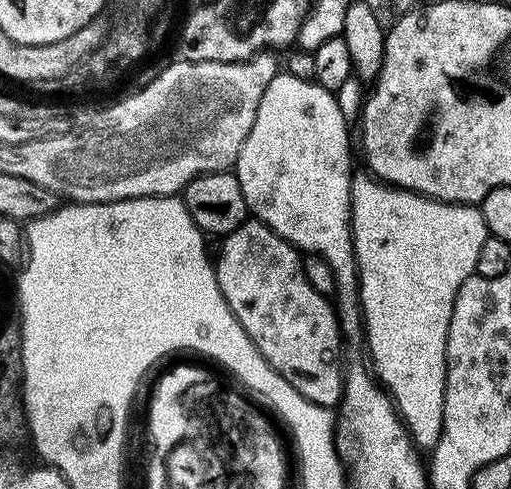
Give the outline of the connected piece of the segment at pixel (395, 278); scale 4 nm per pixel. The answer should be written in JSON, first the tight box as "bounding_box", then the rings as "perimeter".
{"bounding_box":[351,174,490,444],"perimeter":[[[358,174],[353,180],[351,189],[353,198],[353,248],[357,258],[357,281],[359,284],[359,302],[361,305],[361,318],[363,320],[363,339],[369,342],[369,359],[371,370],[378,383],[389,392],[398,412],[410,435],[418,444],[436,444],[441,436],[441,422],[443,421],[443,401],[445,400],[445,342],[447,341],[447,329],[451,325],[451,313],[455,305],[455,297],[459,289],[466,281],[473,278],[479,261],[479,248],[483,241],[490,235],[487,225],[483,221],[483,213],[480,206],[467,203],[441,203],[438,199],[428,199],[426,195],[420,195],[418,191],[404,191],[402,187],[395,187],[388,183],[382,183],[376,177],[368,174]]]}

